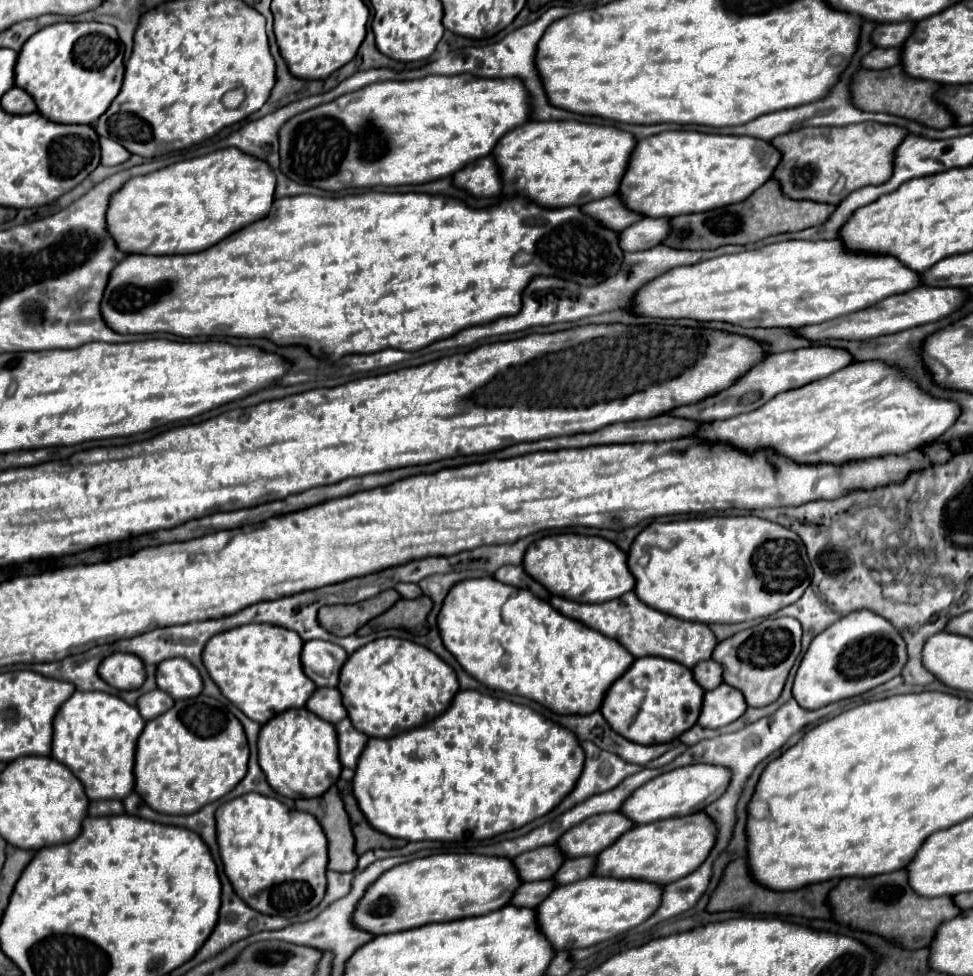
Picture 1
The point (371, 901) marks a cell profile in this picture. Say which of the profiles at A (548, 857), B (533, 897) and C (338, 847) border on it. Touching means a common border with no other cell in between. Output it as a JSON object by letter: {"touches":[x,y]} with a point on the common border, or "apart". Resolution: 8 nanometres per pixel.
{"A":{"touches":[515,871]},"B":{"touches":[514,892]},"C":"apart"}

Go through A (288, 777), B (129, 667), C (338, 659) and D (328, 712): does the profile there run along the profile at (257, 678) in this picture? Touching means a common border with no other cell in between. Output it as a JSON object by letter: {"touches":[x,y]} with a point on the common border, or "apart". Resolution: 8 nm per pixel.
{"A":{"touches":[282,711]},"B":"apart","C":{"touches":[302,666]},"D":{"touches":[309,697]}}

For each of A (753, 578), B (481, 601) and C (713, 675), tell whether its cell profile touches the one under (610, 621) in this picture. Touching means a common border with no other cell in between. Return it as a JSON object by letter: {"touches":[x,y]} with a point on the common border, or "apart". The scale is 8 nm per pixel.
{"A":{"touches":[663,611]},"B":{"touches":[592,629]},"C":{"touches":[701,661]}}

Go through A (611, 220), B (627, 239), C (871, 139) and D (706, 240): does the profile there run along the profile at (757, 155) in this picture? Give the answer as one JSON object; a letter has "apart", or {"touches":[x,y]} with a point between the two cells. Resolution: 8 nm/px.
{"A":{"touches":[627,207]},"B":{"touches":[656,217]},"C":{"touches":[780,157]},"D":{"touches":[723,205]}}

